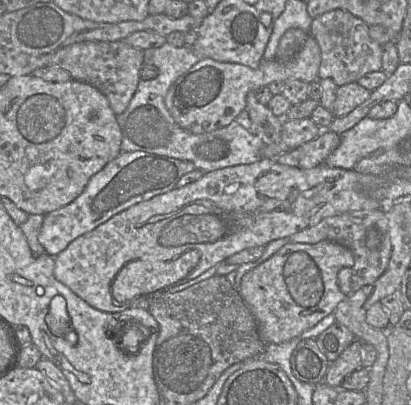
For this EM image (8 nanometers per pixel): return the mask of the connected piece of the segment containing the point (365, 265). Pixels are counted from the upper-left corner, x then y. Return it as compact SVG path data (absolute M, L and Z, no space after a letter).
M383 209L351 211L330 216L286 238L289 239L289 243L307 244L328 240L348 248L354 256L354 264L338 272L338 285L346 296L374 283L387 269L392 253L388 217Z

